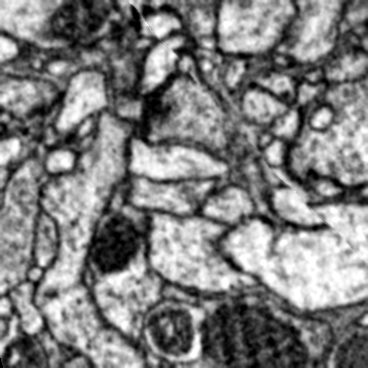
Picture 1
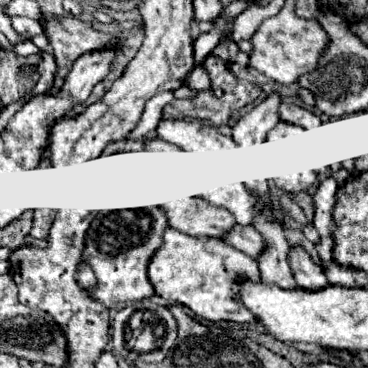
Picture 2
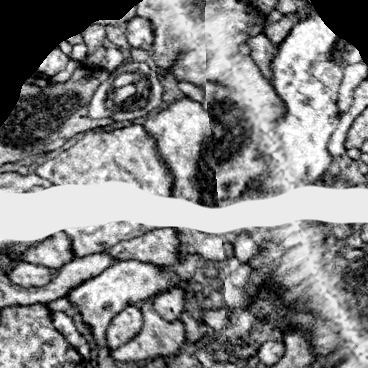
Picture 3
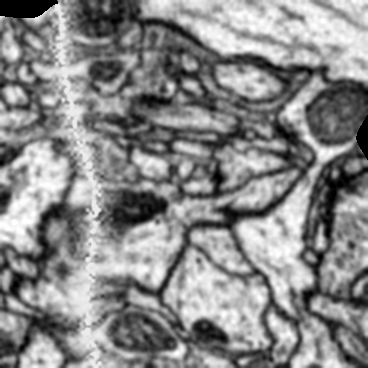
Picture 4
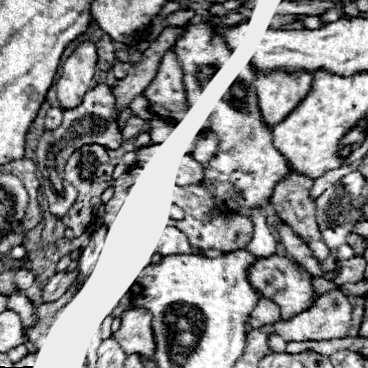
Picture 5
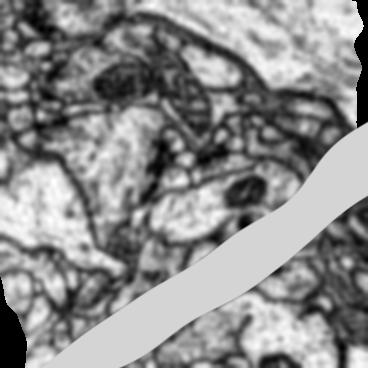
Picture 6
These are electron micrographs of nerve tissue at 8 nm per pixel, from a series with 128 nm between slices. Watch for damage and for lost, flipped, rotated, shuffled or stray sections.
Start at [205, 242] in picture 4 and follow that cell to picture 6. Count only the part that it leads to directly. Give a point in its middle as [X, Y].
[289, 280]

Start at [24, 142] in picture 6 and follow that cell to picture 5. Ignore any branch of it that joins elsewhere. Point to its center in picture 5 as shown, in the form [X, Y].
[228, 231]

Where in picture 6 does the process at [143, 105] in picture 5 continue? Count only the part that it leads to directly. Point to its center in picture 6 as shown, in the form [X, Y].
[233, 144]

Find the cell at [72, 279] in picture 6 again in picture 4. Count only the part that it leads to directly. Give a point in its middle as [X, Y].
[22, 267]

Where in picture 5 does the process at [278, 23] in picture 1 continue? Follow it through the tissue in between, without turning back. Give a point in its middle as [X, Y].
[77, 72]

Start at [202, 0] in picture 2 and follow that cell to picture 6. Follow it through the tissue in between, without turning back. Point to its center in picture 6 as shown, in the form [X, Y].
[167, 39]

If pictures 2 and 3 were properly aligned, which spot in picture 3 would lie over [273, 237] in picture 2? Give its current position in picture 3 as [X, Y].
[100, 278]

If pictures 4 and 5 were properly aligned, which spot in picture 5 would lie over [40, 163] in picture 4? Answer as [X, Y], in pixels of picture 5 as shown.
[146, 275]

